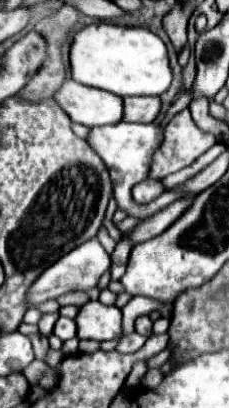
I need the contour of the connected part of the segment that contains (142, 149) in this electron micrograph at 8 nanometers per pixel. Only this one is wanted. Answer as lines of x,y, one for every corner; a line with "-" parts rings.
119,122
119,124
111,124
111,126
103,126
103,128
91,128
87,134
87,144
91,144
91,148
101,156
101,160
105,162
111,182
113,182
113,196
119,204
121,210
125,210
129,216
135,218
147,218
159,210
163,210
165,206
169,206
175,200
181,198
189,198
193,200
195,194
185,192
185,190
167,190
163,192
159,198
155,198
149,204
138,205
134,202
131,194
131,188
145,180
149,174
149,164
151,164
151,156
153,152
161,146
159,142
159,126
157,124
131,124
131,122

